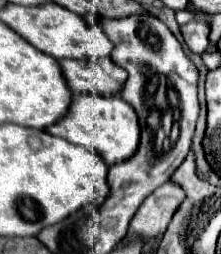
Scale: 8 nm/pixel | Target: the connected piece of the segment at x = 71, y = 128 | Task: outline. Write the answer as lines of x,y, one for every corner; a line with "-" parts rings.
97,93
73,95
73,103
71,103
65,119
51,125
47,131
51,135
67,139
69,143
93,149
109,167
131,159
137,153
139,139
141,139
139,137
139,121
137,121
137,113
133,111
133,107
129,107
129,103
125,103
119,95
103,97

